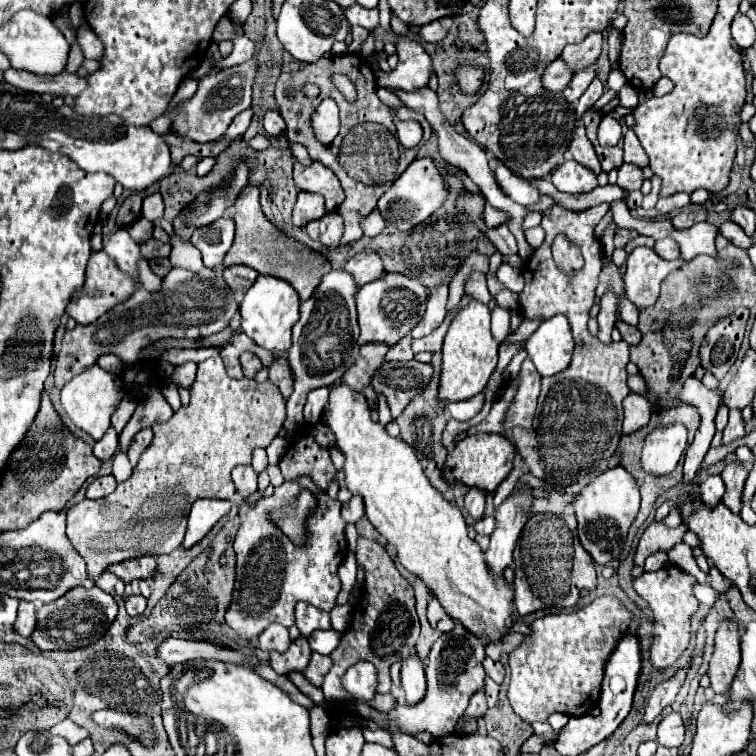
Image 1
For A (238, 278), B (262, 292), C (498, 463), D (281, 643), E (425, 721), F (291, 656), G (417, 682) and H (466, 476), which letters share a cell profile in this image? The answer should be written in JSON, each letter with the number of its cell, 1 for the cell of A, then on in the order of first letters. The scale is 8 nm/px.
{"A":1,"B":2,"C":3,"D":4,"E":5,"F":6,"G":7,"H":3}

